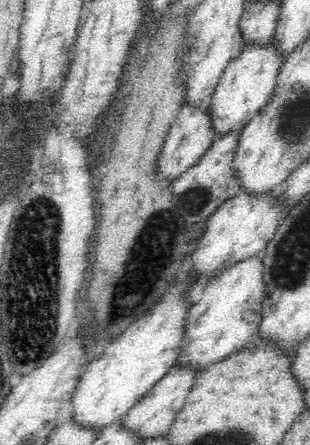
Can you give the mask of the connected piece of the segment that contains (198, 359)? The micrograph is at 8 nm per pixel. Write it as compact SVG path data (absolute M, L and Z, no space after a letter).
M250 255L223 266L203 289L198 290L176 363L192 363L200 372L206 365L241 349L258 332L265 296L264 263L260 256Z

